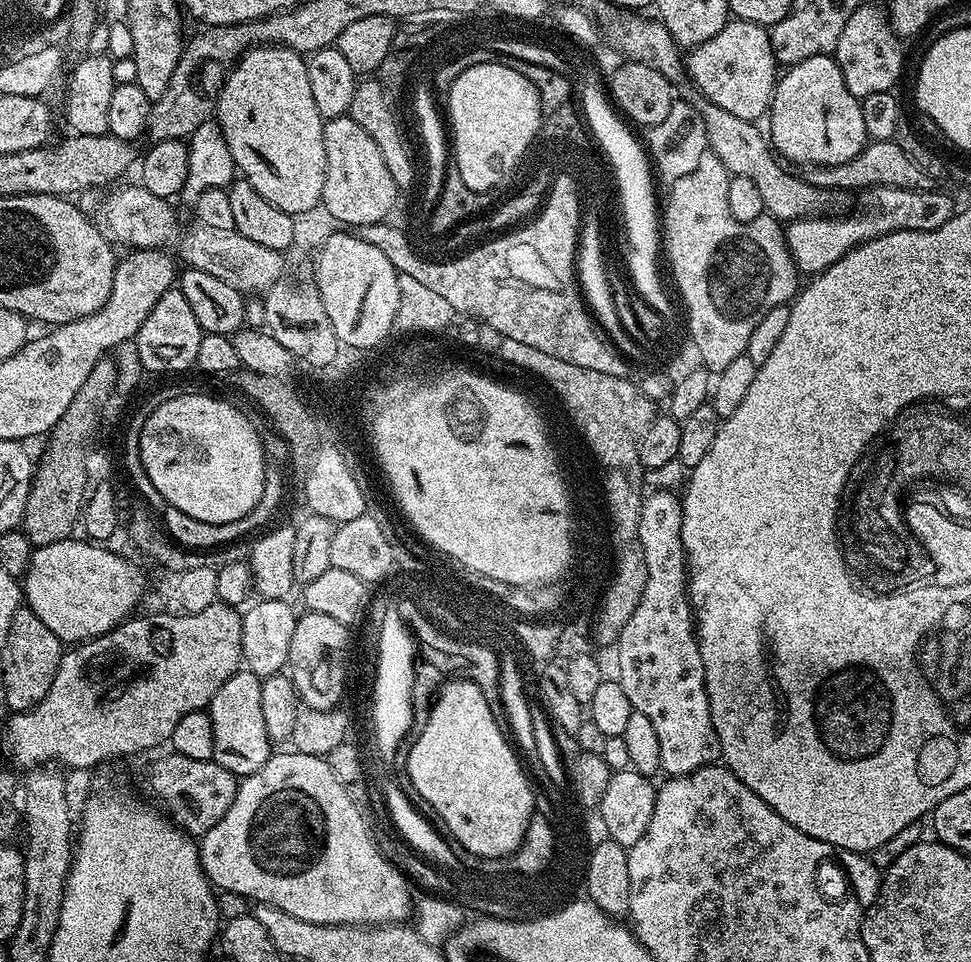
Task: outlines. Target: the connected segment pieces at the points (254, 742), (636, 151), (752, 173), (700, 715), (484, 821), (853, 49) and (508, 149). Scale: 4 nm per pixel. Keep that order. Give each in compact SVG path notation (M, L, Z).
M237 670L214 694L207 706L208 717L214 726L214 754L212 759L237 778L254 774L268 757L273 755L274 742L266 734L266 721L262 718L261 677L247 670Z
M590 84L588 94L580 96L583 112L590 116L590 121L599 141L604 148L618 174L620 188L622 188L622 209L624 209L625 226L622 229L625 243L632 243L632 255L625 257L624 264L628 266L630 278L635 289L633 291L643 298L654 310L661 312L662 308L671 303L670 296L666 294L660 272L658 270L658 254L662 252L662 226L658 204L656 208L656 194L654 192L654 170L643 143L638 142L632 134L633 129L623 120L623 117L613 106L605 89L601 86L594 88Z
M688 86L688 89L682 92L682 96L698 110L698 114L702 118L702 126L706 126L709 149L718 158L722 158L722 166L726 166L726 170L732 176L750 178L750 182L754 182L754 186L762 194L762 202L767 215L773 216L775 220L781 222L791 222L814 216L825 216L829 212L849 207L849 193L831 192L825 188L810 186L804 181L803 175L796 173L795 176L794 173L787 172L783 168L785 165L774 153L765 129L759 123L746 118L738 118L736 115L722 110L722 106L714 106L714 102L699 95L695 87Z
M649 491L644 498L642 514L638 518L638 538L642 538L642 550L646 554L646 586L630 622L620 631L620 638L614 644L616 668L622 690L630 698L633 709L646 718L658 733L658 754L660 772L665 777L690 774L694 770L715 764L721 759L718 734L710 714L710 702L704 689L704 667L700 642L696 639L694 609L688 594L688 574L682 542L682 518L684 505L679 495L672 492Z
M452 678L449 681L441 690L440 697L435 697L426 730L422 730L422 734L418 734L418 742L407 749L410 782L420 797L432 807L448 835L467 852L486 858L510 856L520 849L526 826L530 826L537 811L536 796L528 781L529 773L513 741L500 729L498 722L494 722L492 704L486 702L486 694L482 694L482 690L478 690L478 686L469 680Z
M861 3L860 8L850 14L850 22L846 22L846 30L842 30L834 53L842 78L846 78L846 90L858 98L893 91L904 68L904 52L900 44L901 37L892 31L887 11L881 5L879 8L876 4Z
M505 62L475 64L454 78L446 95L446 120L450 125L450 148L456 151L454 163L466 186L485 194L493 191L494 182L509 170L529 142L530 129L536 128L537 98L532 83Z

